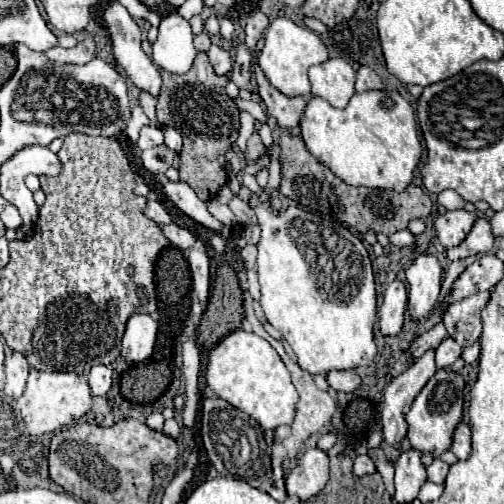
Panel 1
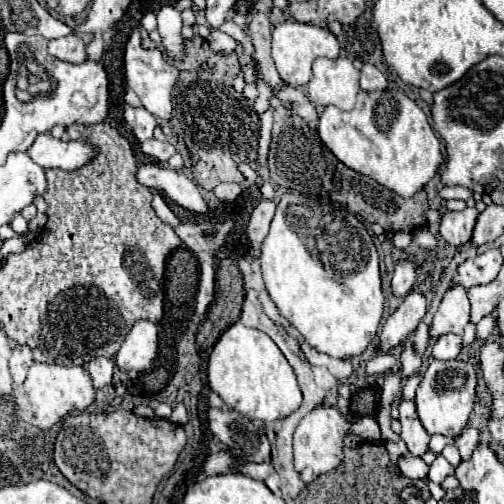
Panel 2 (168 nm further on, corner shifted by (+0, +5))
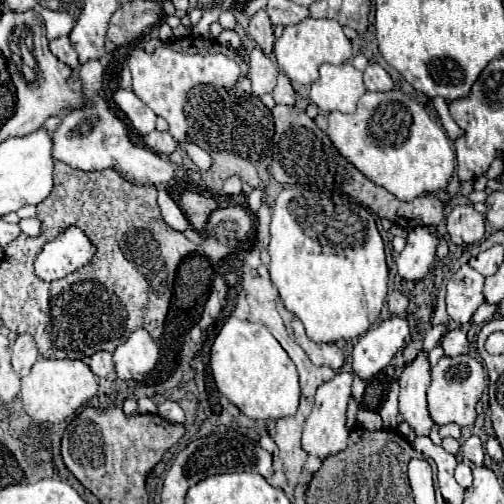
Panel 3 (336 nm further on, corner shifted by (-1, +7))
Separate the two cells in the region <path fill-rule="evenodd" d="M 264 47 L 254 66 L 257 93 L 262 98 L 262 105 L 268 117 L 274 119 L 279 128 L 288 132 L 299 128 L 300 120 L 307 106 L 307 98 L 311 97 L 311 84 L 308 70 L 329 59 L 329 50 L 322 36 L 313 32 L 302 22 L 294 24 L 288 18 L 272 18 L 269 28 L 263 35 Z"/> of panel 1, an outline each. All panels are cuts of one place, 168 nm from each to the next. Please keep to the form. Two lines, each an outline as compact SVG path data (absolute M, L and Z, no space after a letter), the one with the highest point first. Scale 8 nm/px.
M272 18L269 28L263 35L264 47L258 57L258 65L264 71L270 84L279 92L289 97L311 97L311 84L308 70L317 64L322 64L329 59L329 50L324 44L322 36L313 32L302 22L294 24L288 18Z
M258 63L254 66L257 93L262 98L262 105L268 117L274 119L279 128L288 132L299 128L300 120L307 106L307 98L303 96L289 97L279 92L266 78Z

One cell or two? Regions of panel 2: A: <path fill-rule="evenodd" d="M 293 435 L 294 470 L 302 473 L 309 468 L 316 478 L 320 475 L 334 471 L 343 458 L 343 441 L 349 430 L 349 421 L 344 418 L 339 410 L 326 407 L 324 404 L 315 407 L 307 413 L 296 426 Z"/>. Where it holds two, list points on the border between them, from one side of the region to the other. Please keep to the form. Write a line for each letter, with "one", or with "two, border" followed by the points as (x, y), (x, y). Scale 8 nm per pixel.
A: one

